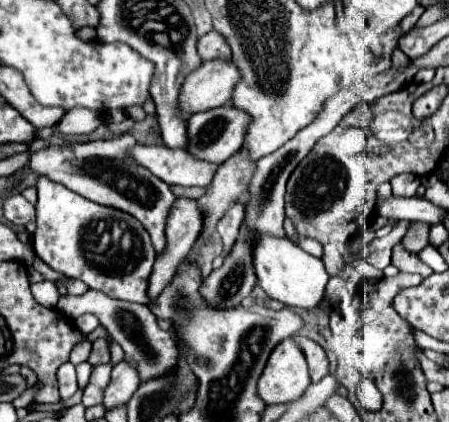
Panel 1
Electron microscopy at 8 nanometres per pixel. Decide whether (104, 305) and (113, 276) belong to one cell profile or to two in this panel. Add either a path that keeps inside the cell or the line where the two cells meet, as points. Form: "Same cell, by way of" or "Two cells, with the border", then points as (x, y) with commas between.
Two cells, with the border (90, 289), (104, 292), (104, 294), (107, 294), (108, 296), (110, 296), (110, 298), (148, 305)

